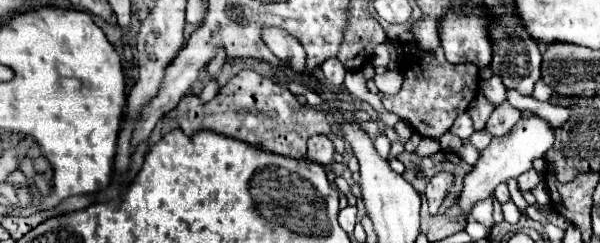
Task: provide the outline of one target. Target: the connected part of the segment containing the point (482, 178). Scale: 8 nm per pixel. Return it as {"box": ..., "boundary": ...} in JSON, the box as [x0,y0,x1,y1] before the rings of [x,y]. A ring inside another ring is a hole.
{"box":[448,117,554,219],"boundary":[[[522,117],[510,133],[502,135],[502,137],[494,137],[490,147],[486,147],[482,153],[480,153],[480,159],[474,167],[472,173],[466,175],[464,179],[464,189],[462,189],[462,195],[458,199],[458,205],[454,205],[450,211],[448,211],[448,217],[462,217],[462,219],[468,219],[470,215],[470,209],[476,201],[480,199],[486,199],[498,183],[504,183],[508,179],[514,179],[518,175],[522,175],[524,171],[532,169],[532,161],[538,159],[538,157],[544,157],[546,151],[554,145],[554,127],[542,119],[542,117]]]}

